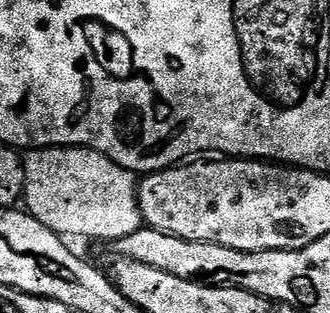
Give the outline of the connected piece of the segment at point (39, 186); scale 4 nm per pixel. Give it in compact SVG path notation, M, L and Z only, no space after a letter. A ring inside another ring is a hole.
M32 148L25 153L26 191L24 208L44 226L63 238L87 236L90 240L113 242L143 227L138 209L138 184L135 173L121 168L104 154L91 148Z

